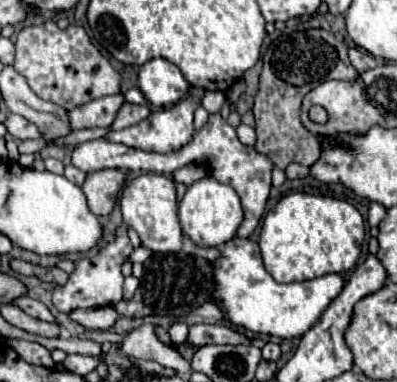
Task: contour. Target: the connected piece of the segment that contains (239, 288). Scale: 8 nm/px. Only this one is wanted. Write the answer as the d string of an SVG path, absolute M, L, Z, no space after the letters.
M232 239L220 247L222 255L214 261L214 281L216 303L226 311L226 317L240 329L292 339L302 337L330 305L330 301L342 291L344 277L340 273L328 273L300 283L276 283L272 275L264 269L258 243L250 239Z

